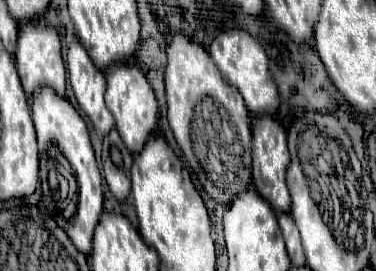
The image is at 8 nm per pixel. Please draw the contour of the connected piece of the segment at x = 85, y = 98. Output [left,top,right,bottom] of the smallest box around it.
[67,40,115,134]

